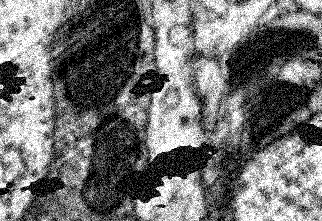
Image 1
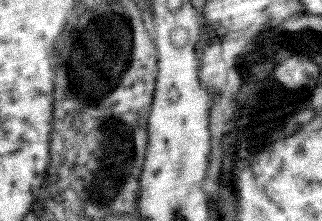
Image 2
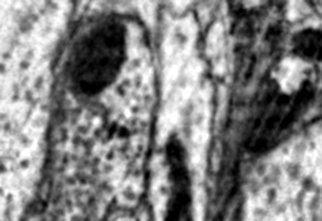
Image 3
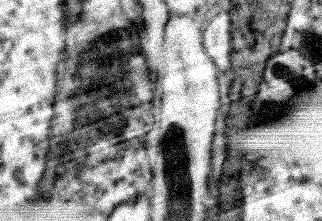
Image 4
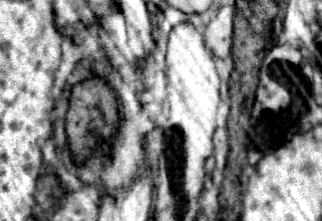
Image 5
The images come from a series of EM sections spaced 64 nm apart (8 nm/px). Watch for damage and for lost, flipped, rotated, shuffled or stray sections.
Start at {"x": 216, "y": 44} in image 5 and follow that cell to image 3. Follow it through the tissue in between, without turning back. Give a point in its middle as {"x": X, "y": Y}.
{"x": 214, "y": 44}

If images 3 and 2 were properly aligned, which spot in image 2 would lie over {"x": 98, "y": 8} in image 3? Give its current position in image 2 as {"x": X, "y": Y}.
{"x": 98, "y": 8}

